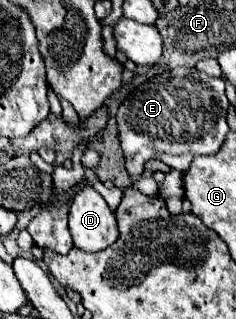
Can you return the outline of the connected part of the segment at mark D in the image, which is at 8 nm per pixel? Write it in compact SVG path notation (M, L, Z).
M91 187L75 193L69 207L69 231L73 245L85 251L107 249L117 241L117 221L105 199Z

